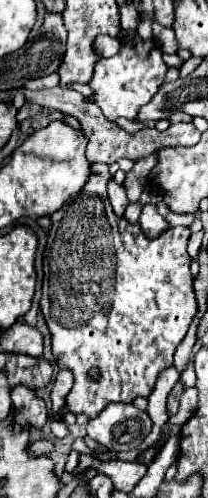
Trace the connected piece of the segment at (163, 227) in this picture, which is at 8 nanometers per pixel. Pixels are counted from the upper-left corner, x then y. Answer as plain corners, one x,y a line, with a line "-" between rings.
145,205
138,222
141,223
141,229
149,239
157,239
161,233
171,229
171,225
157,213
155,205

